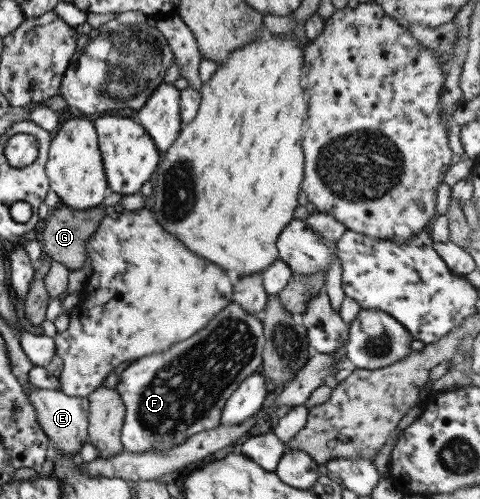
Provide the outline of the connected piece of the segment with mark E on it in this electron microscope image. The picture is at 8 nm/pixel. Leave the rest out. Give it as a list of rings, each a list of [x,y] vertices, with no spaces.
[[[30,382],[24,392],[36,412],[37,422],[44,431],[49,446],[64,455],[78,454],[82,444],[87,440],[88,399],[66,396],[58,390],[38,388]]]

